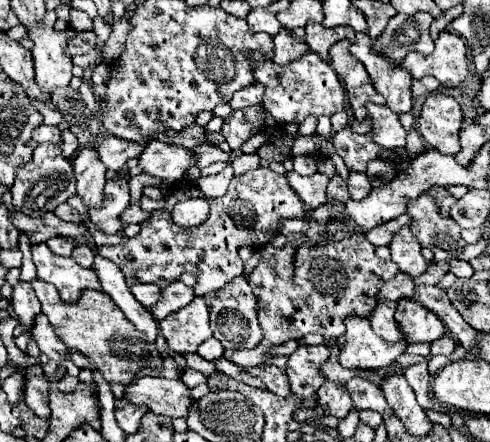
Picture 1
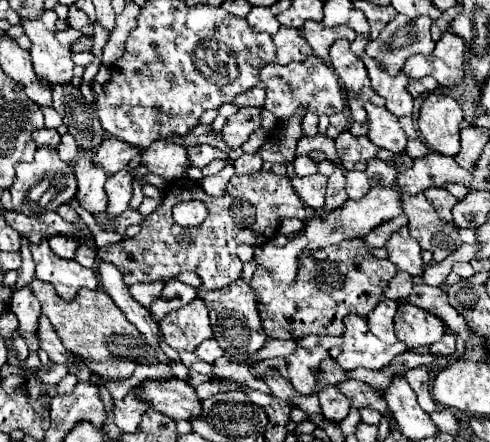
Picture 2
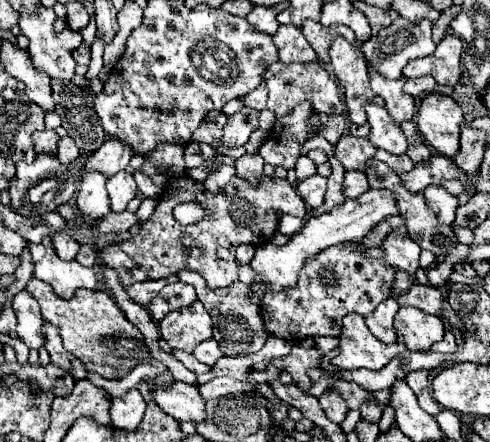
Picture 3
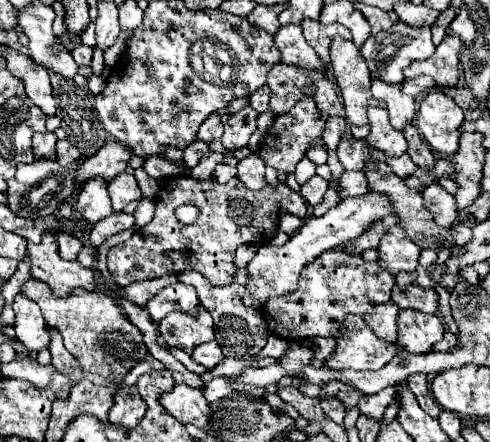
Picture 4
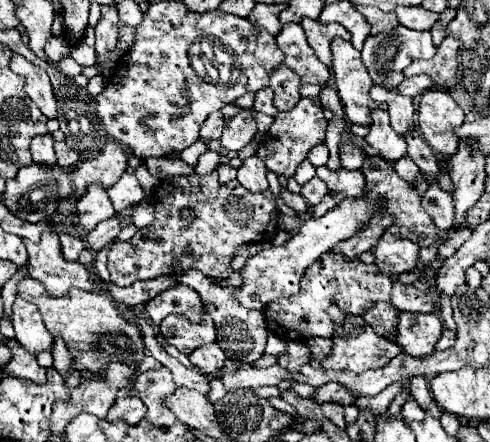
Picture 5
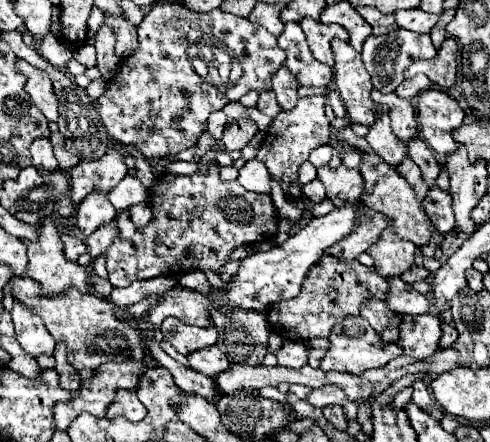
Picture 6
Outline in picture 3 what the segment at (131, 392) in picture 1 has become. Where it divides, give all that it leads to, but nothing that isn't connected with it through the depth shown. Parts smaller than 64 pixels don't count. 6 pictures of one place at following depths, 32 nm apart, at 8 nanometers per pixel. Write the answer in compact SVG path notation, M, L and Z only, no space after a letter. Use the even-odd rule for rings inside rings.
M174 382L170 388L156 388L154 400L166 414L174 416L178 422L204 422L206 400L200 396L196 386Z

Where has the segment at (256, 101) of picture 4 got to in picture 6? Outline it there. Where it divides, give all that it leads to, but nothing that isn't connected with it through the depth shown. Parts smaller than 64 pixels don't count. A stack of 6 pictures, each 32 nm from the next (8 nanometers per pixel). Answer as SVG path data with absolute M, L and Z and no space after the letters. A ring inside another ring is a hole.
M270 90L270 92L260 92L258 110L260 110L260 112L264 112L266 116L270 116L270 118L276 118L276 116L278 116L278 112L280 112L282 108L280 108L280 106L276 106L276 96L274 96L274 92L272 92L272 90Z

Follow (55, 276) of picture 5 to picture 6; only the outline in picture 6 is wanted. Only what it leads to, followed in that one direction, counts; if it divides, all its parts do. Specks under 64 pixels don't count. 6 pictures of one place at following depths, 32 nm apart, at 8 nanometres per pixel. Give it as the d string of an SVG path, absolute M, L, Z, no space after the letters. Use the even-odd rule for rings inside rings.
M44 218L44 220L40 220L38 228L40 228L38 240L22 240L26 244L26 248L28 248L28 270L26 270L26 276L30 276L32 280L36 280L42 286L42 294L44 296L60 294L62 290L66 290L70 286L78 288L84 294L90 292L92 286L90 286L90 278L88 278L86 268L80 266L78 262L66 260L66 256L64 256L64 248L62 248L62 240L60 240L60 234L56 230L56 224L50 218Z

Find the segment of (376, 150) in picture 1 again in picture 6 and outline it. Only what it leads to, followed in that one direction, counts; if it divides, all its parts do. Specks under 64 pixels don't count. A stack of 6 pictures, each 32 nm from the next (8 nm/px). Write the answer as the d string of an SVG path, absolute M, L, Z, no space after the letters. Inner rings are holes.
M348 148L342 154L342 164L348 168L358 168L360 166L360 152L356 148Z

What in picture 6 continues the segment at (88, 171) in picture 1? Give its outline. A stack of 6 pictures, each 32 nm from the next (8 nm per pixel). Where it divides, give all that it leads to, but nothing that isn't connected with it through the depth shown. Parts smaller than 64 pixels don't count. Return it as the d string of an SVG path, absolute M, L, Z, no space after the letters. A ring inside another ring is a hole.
M90 194L82 204L76 208L76 224L84 236L90 236L100 226L112 222L116 218L114 206L108 202L104 194Z

